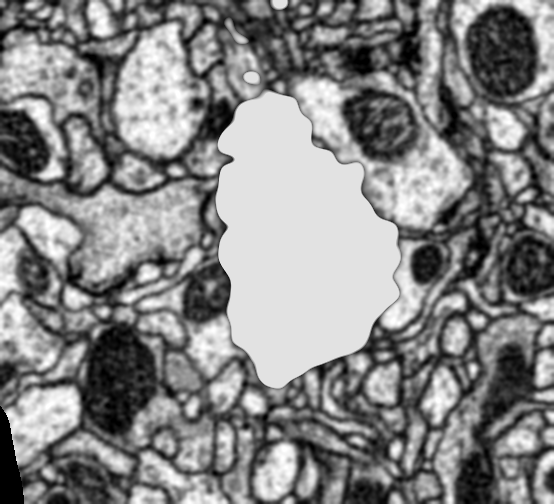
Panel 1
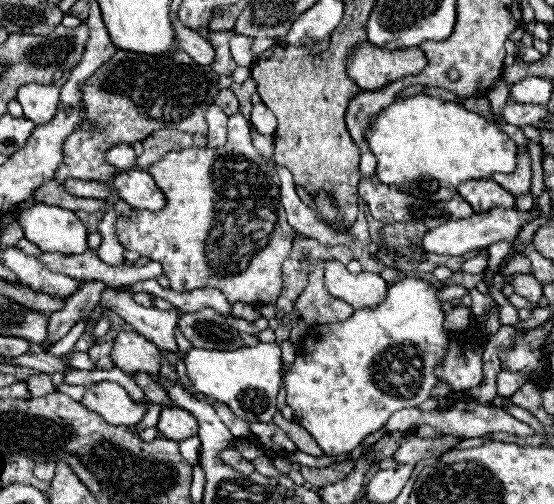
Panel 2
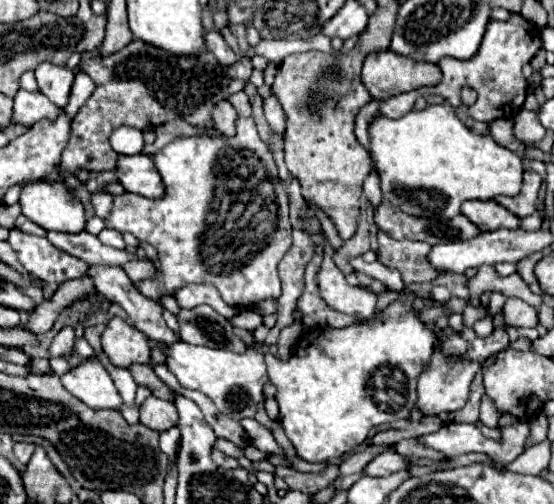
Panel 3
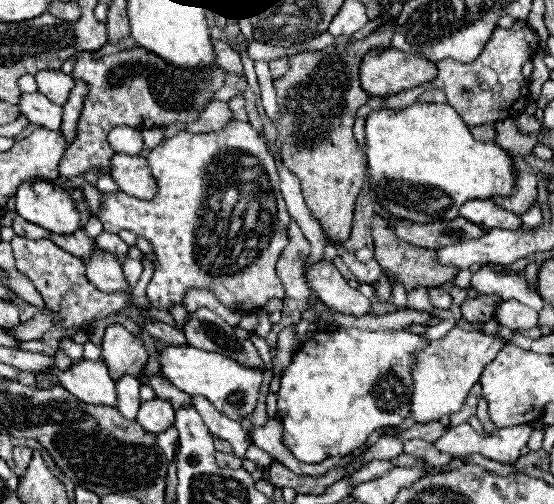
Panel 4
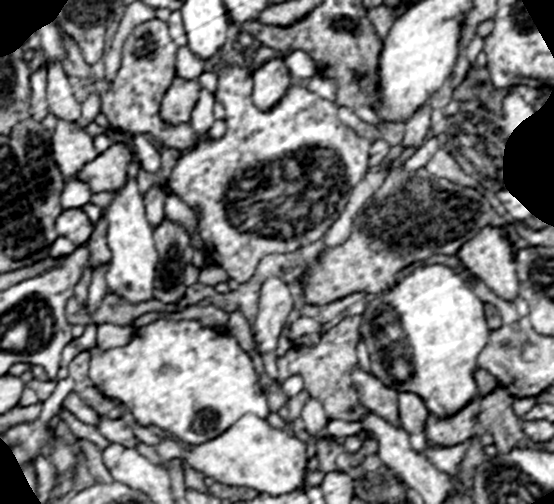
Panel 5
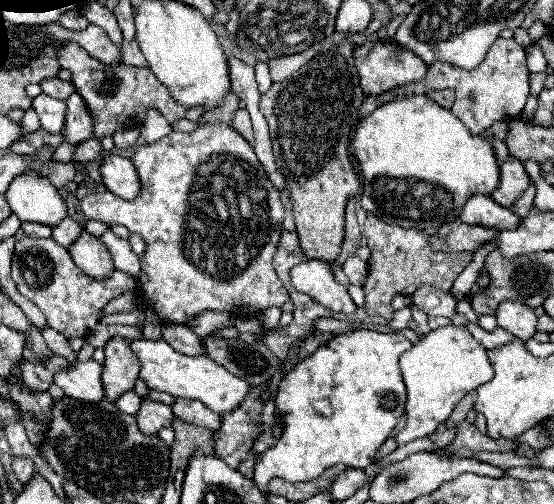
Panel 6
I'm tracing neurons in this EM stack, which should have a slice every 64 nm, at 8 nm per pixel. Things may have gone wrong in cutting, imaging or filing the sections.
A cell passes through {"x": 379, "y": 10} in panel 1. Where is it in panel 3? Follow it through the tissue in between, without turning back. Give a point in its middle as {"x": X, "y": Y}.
{"x": 490, "y": 415}

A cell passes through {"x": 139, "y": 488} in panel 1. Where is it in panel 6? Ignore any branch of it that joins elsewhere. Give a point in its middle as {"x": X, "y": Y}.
{"x": 61, "y": 90}

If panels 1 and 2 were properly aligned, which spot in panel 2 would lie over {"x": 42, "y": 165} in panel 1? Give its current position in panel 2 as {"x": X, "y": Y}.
{"x": 382, "y": 24}

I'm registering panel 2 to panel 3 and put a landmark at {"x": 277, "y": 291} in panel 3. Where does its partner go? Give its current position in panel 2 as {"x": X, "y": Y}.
{"x": 281, "y": 291}

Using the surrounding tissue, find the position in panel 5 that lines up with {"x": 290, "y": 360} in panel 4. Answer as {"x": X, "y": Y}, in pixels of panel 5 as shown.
{"x": 189, "y": 316}

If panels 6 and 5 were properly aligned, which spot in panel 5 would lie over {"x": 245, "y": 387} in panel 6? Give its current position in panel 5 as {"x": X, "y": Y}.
{"x": 143, "y": 290}

